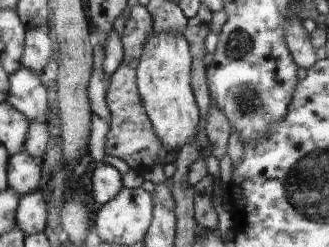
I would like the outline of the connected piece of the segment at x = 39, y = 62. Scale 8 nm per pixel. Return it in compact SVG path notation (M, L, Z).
M31 28L25 37L23 63L25 68L41 74L53 54L52 40L46 28Z

